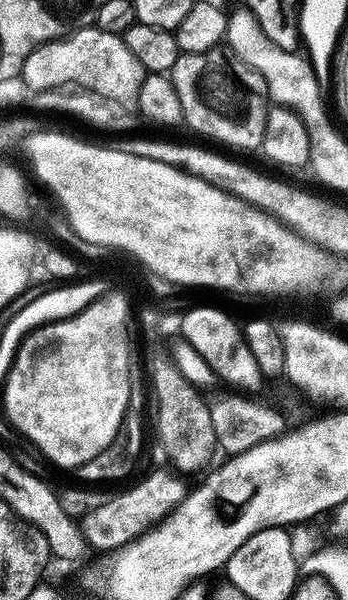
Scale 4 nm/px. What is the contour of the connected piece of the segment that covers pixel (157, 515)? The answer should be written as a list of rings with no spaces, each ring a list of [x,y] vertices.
[[[166,471],[152,472],[143,483],[138,483],[135,487],[120,492],[119,495],[111,494],[104,501],[104,505],[83,515],[80,519],[80,530],[87,544],[93,550],[95,547],[98,551],[111,552],[113,549],[123,547],[125,543],[130,543],[167,515],[185,497],[188,487],[176,479],[178,477],[175,474]]]

